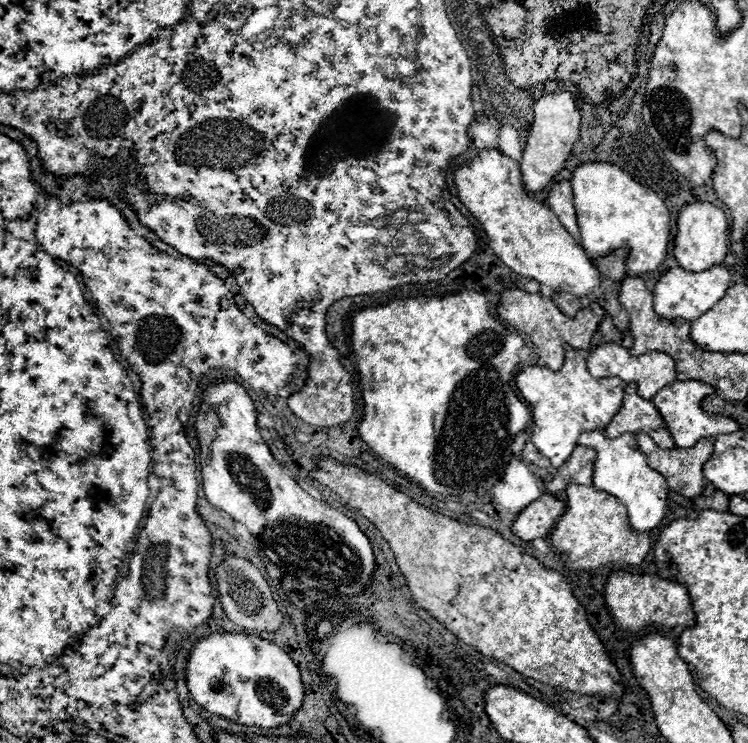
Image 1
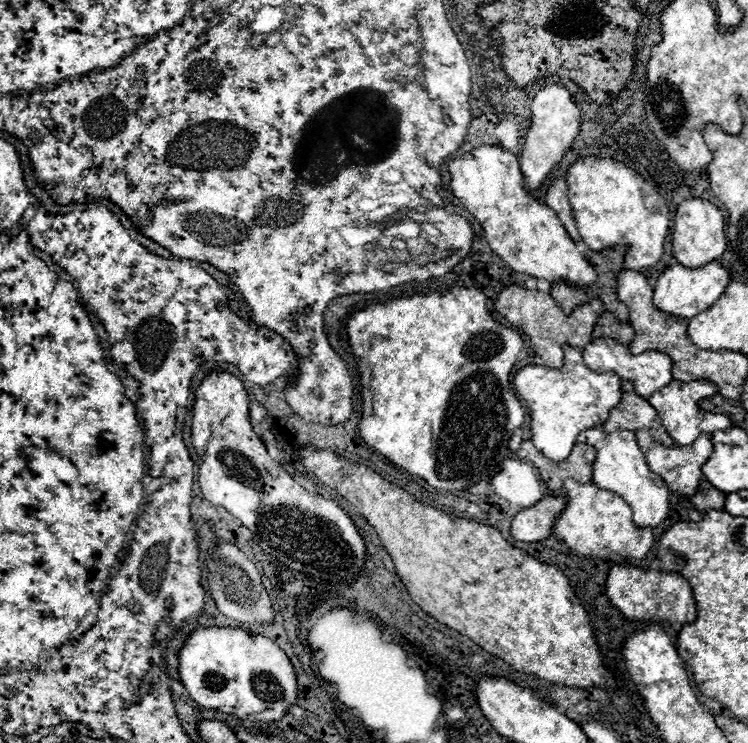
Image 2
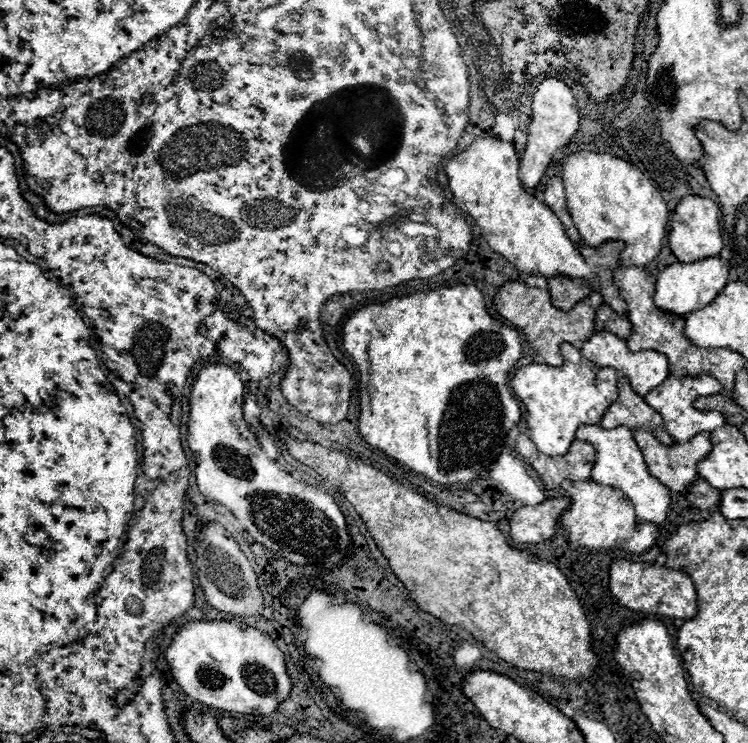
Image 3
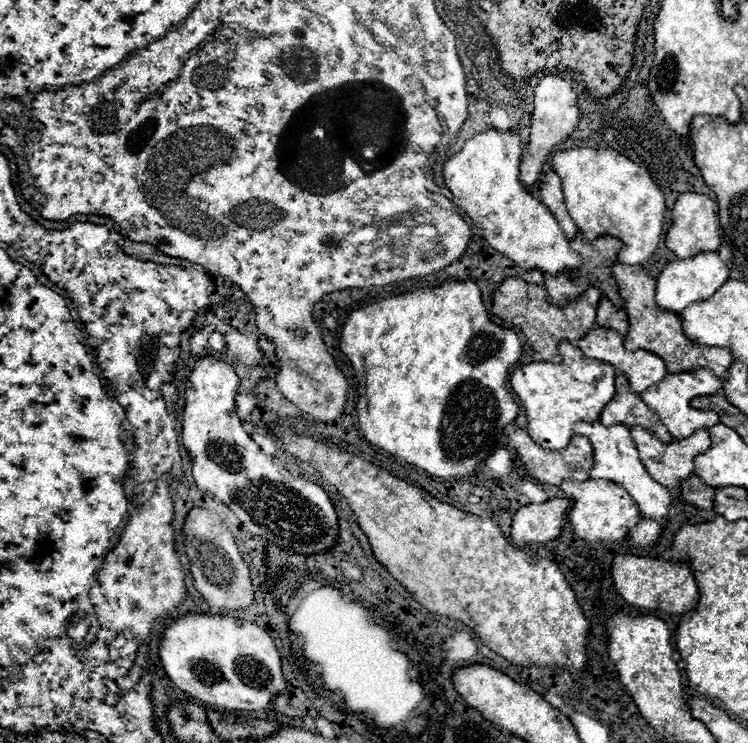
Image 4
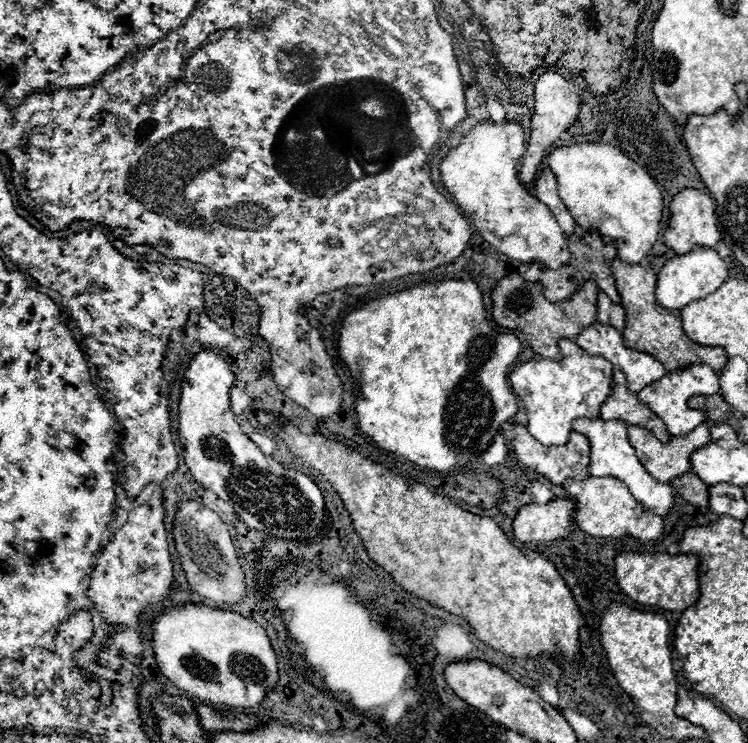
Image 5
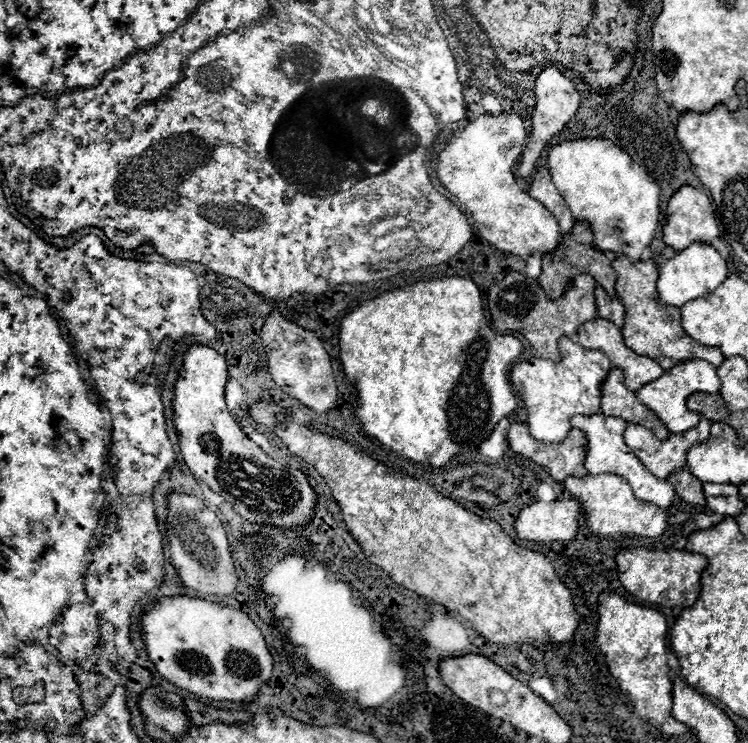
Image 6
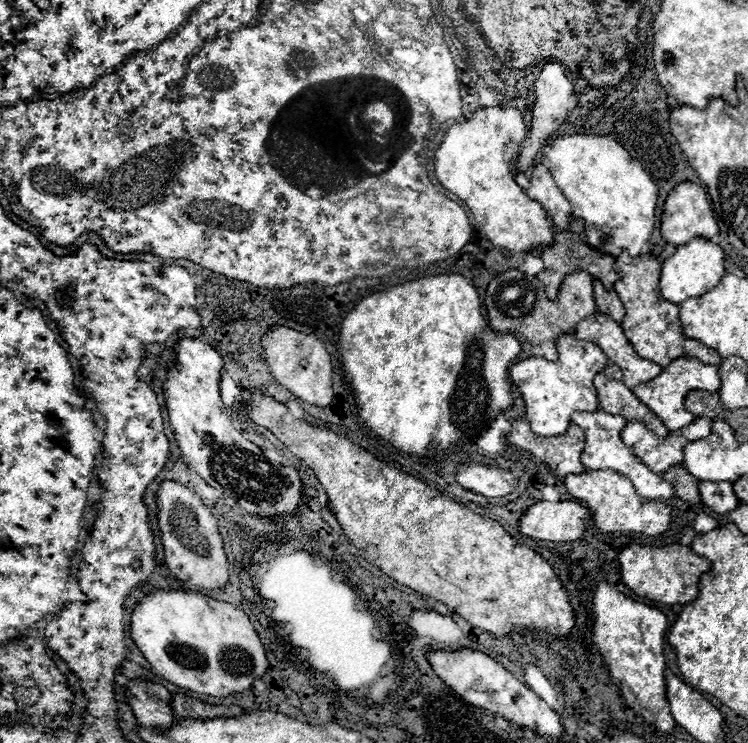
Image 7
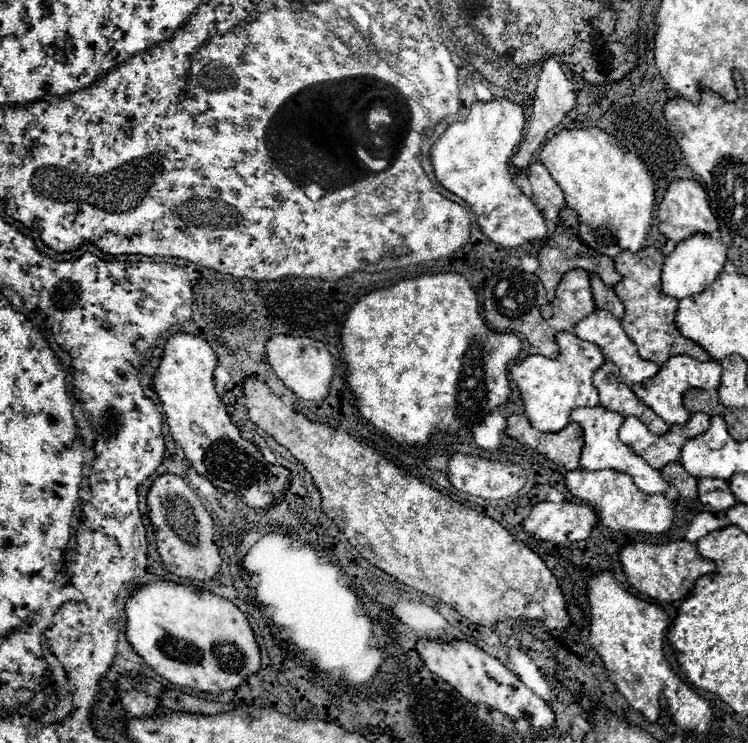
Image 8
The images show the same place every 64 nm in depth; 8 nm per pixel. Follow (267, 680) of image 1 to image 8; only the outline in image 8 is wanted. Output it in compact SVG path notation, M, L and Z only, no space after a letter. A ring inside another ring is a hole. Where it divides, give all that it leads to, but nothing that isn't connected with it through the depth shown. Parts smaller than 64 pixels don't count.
M156 580L138 586L132 592L130 600L124 604L124 612L126 612L126 638L134 648L134 652L142 656L142 660L158 676L178 686L188 686L200 692L226 692L238 688L240 684L246 682L250 674L256 674L260 670L260 650L246 616L230 600L220 598L208 590Z

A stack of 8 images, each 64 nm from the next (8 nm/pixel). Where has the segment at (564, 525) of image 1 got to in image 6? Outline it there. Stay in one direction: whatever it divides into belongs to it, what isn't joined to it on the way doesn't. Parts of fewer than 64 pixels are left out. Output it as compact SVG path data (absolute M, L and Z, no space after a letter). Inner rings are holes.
M586 474L582 478L568 476L564 480L566 490L580 502L582 512L586 516L586 526L592 534L638 534L646 538L656 538L666 532L668 516L662 508L638 500L630 488L630 484L622 476L614 474Z

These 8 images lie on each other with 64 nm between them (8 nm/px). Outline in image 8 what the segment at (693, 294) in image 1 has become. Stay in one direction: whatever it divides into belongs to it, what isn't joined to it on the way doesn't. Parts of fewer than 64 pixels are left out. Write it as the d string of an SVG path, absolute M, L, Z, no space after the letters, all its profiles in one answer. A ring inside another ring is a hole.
M694 234L690 238L682 240L680 244L676 244L676 250L666 256L666 262L662 266L662 292L672 298L678 298L678 300L698 294L716 280L716 276L722 272L726 260L728 260L726 246L718 238L714 238L710 234Z

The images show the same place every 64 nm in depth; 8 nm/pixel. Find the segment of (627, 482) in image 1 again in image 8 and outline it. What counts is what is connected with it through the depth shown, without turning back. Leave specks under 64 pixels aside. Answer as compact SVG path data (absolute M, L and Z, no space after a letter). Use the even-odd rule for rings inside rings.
M596 406L596 408L576 408L572 410L572 422L578 422L584 430L584 446L580 452L580 466L584 470L618 470L624 474L630 474L632 480L636 482L636 486L646 492L646 494L666 494L666 490L670 488L668 482L660 476L658 470L654 470L652 466L646 464L644 458L636 456L626 444L622 444L618 440L618 430L622 426L624 416L606 410L604 406Z

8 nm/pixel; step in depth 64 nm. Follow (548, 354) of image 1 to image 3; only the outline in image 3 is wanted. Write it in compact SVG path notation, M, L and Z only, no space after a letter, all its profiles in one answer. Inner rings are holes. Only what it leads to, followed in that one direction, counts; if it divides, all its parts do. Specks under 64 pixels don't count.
M510 280L506 282L498 294L494 296L494 310L504 316L506 320L510 320L512 324L516 324L528 338L532 350L536 354L540 354L544 358L546 364L550 366L560 366L562 364L562 354L560 354L560 344L562 342L570 342L572 346L580 348L582 342L586 342L592 332L594 332L594 318L596 318L596 310L602 304L602 296L598 292L592 292L588 298L584 298L582 302L578 302L572 310L562 312L560 308L554 308L550 302L550 294L548 290L540 290L540 288L528 288L526 284L518 282L518 280Z

